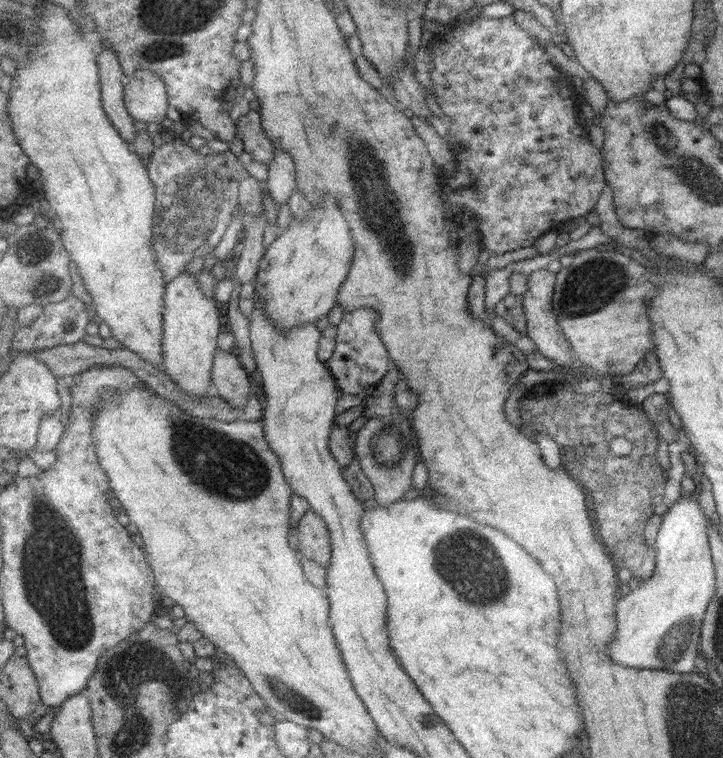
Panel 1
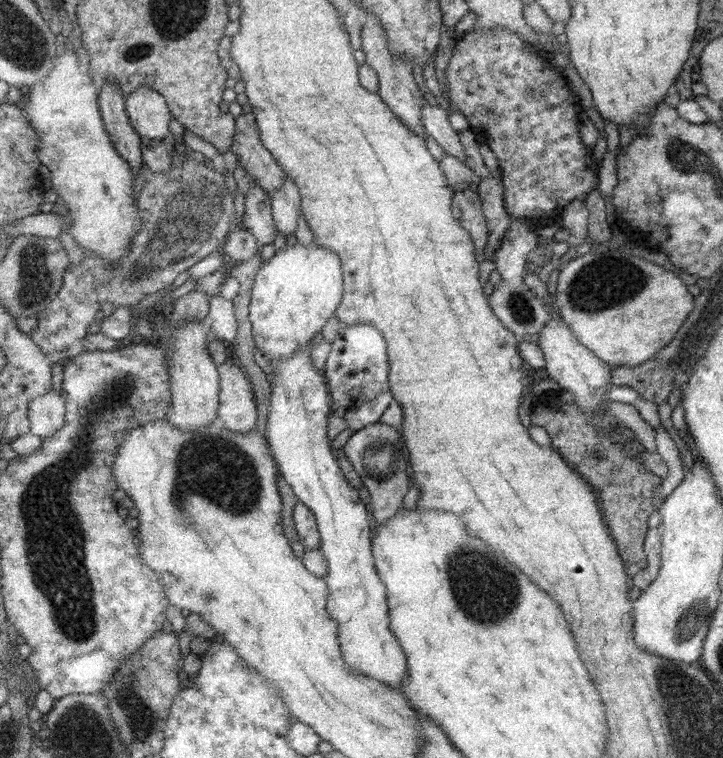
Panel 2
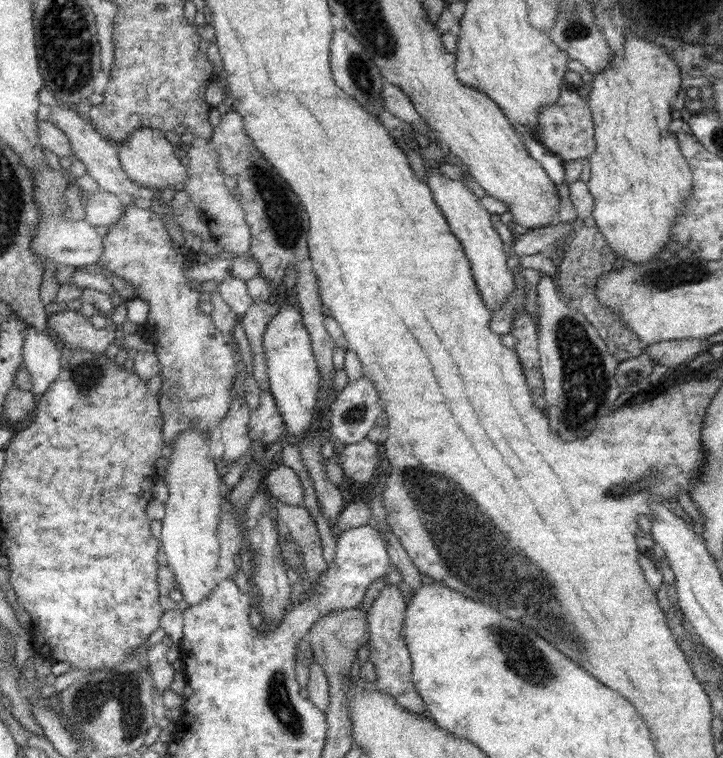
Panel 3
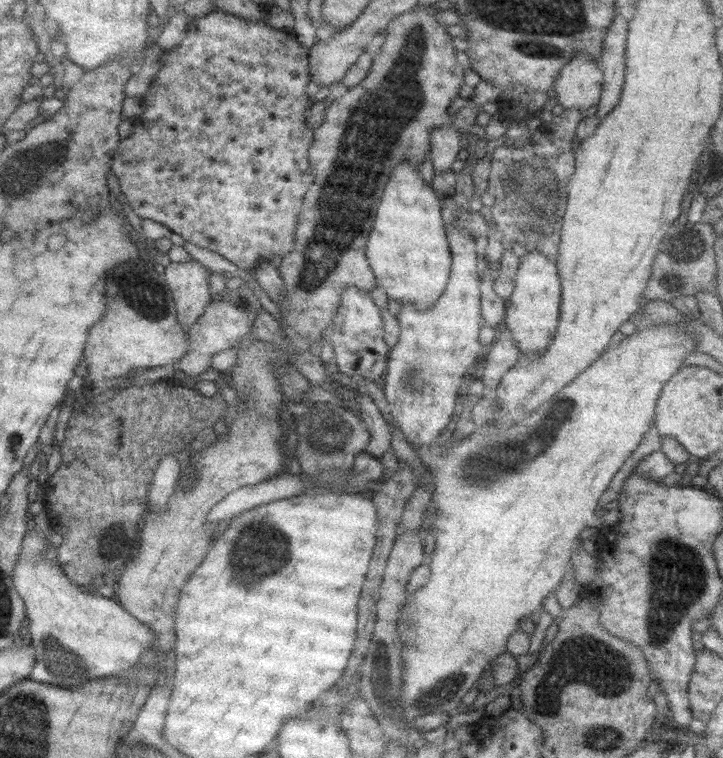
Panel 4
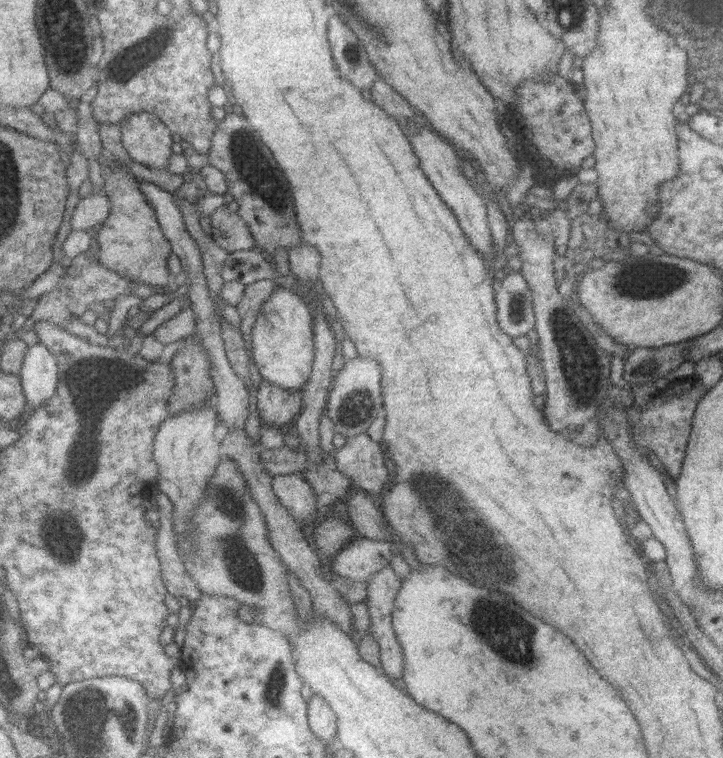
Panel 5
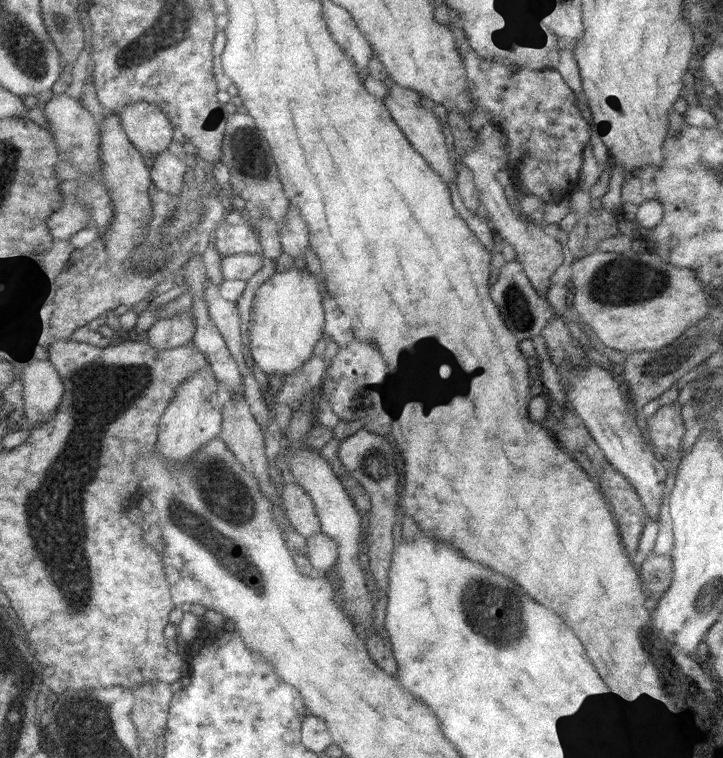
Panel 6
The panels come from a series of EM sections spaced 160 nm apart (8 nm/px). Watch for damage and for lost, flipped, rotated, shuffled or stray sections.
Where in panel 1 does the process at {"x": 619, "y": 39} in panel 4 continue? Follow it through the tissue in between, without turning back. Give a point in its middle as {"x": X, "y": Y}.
{"x": 113, "y": 78}

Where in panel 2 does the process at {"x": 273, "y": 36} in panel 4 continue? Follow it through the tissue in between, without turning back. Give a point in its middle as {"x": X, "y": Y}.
{"x": 518, "y": 107}

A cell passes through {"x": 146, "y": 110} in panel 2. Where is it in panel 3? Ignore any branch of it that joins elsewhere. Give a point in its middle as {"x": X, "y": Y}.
{"x": 149, "y": 160}

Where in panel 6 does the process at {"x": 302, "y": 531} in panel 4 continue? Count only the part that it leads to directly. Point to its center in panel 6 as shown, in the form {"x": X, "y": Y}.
{"x": 513, "y": 690}

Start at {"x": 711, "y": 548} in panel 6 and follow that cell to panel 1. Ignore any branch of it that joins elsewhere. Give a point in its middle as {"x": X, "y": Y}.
{"x": 658, "y": 625}

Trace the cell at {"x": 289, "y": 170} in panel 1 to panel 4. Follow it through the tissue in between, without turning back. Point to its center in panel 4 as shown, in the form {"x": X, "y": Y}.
{"x": 446, "y": 141}

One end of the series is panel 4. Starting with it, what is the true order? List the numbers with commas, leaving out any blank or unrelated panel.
4, 1, 2, 6, 5, 3

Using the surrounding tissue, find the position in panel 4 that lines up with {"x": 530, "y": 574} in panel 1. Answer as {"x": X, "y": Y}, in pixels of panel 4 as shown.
{"x": 192, "y": 574}

